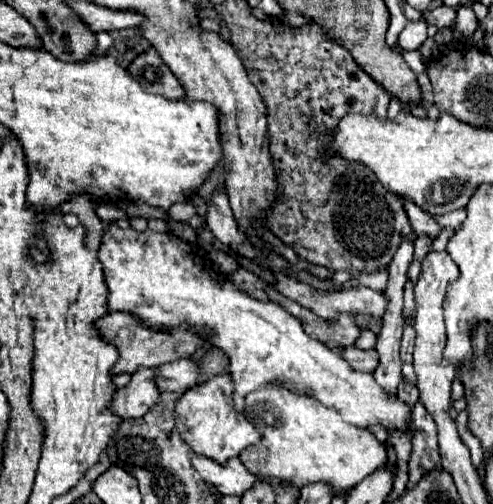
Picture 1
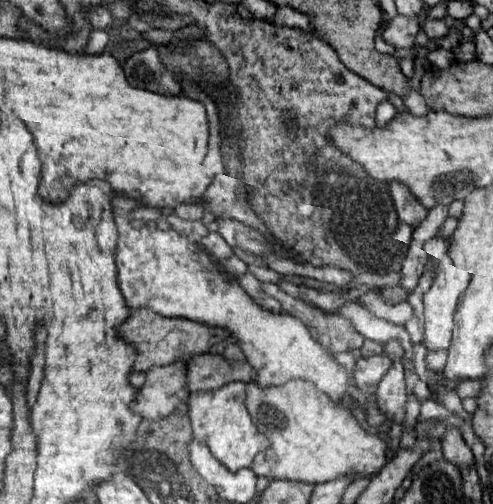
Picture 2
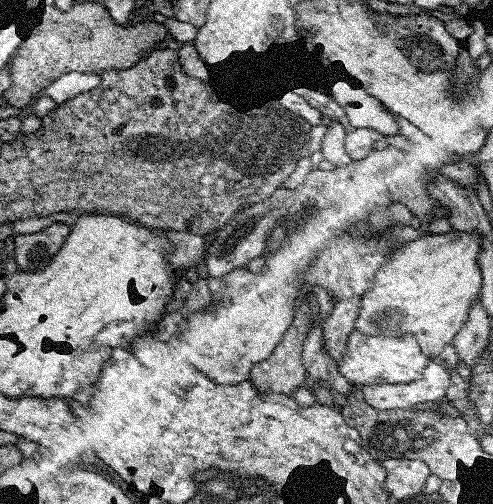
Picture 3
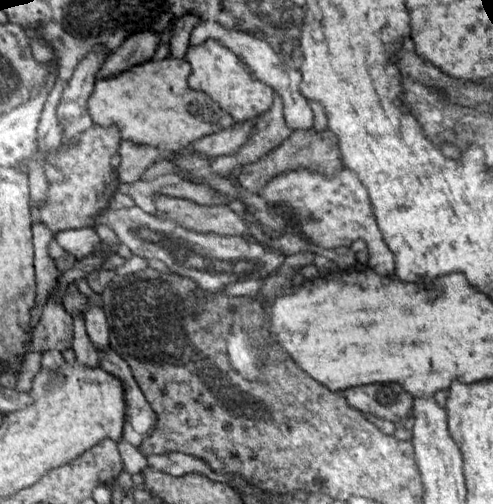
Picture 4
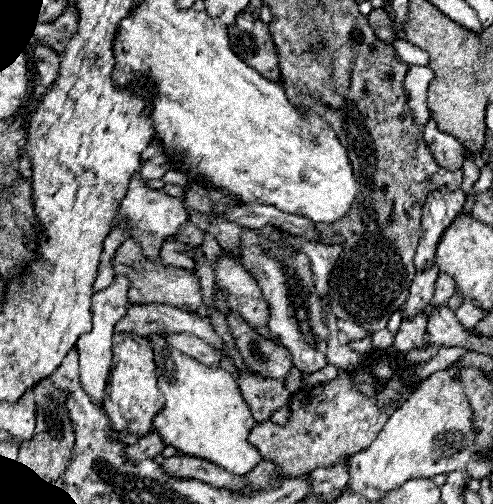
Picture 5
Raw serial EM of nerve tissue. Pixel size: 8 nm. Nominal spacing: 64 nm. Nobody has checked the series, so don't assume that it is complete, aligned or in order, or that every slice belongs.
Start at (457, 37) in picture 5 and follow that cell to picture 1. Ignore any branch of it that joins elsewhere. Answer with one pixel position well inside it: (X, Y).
(355, 16)

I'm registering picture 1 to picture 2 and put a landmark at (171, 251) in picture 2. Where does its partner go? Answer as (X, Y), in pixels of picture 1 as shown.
(163, 254)

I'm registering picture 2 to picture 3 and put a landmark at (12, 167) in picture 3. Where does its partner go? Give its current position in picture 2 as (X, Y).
(205, 16)

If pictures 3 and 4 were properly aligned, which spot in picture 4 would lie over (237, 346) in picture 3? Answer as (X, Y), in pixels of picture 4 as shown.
(332, 195)

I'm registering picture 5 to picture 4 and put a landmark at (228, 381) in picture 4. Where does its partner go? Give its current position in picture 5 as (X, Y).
(359, 177)

